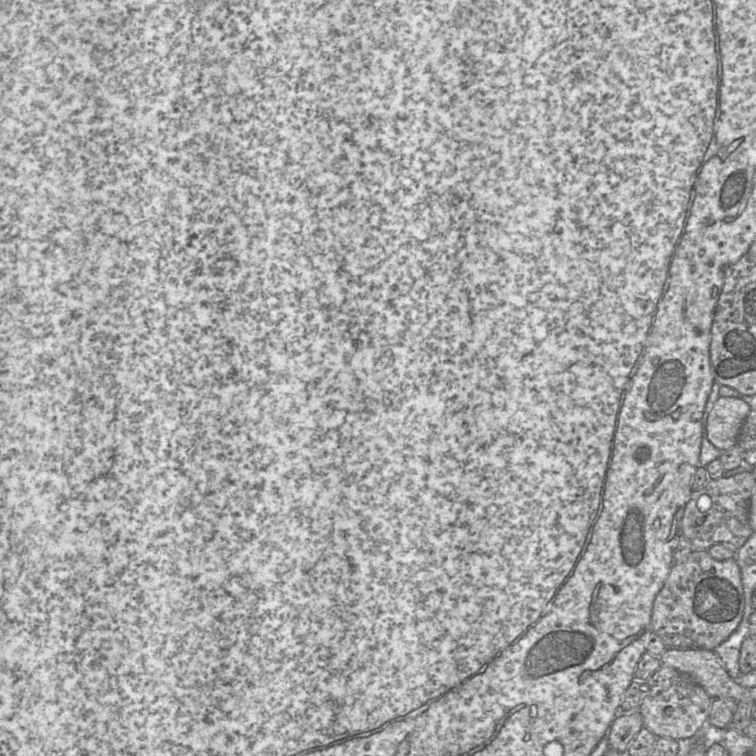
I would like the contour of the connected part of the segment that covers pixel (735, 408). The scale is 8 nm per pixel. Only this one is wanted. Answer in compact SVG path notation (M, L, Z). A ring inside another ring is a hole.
M720 396L706 420L706 435L711 444L720 451L735 447L750 410L743 400Z

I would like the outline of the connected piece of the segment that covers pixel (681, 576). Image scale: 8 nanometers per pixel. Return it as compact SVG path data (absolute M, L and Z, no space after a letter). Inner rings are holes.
M694 550L684 561L672 565L662 588L655 597L651 613L651 628L667 648L713 651L739 626L744 608L745 595L741 570L736 559L716 560L711 557L708 550Z

